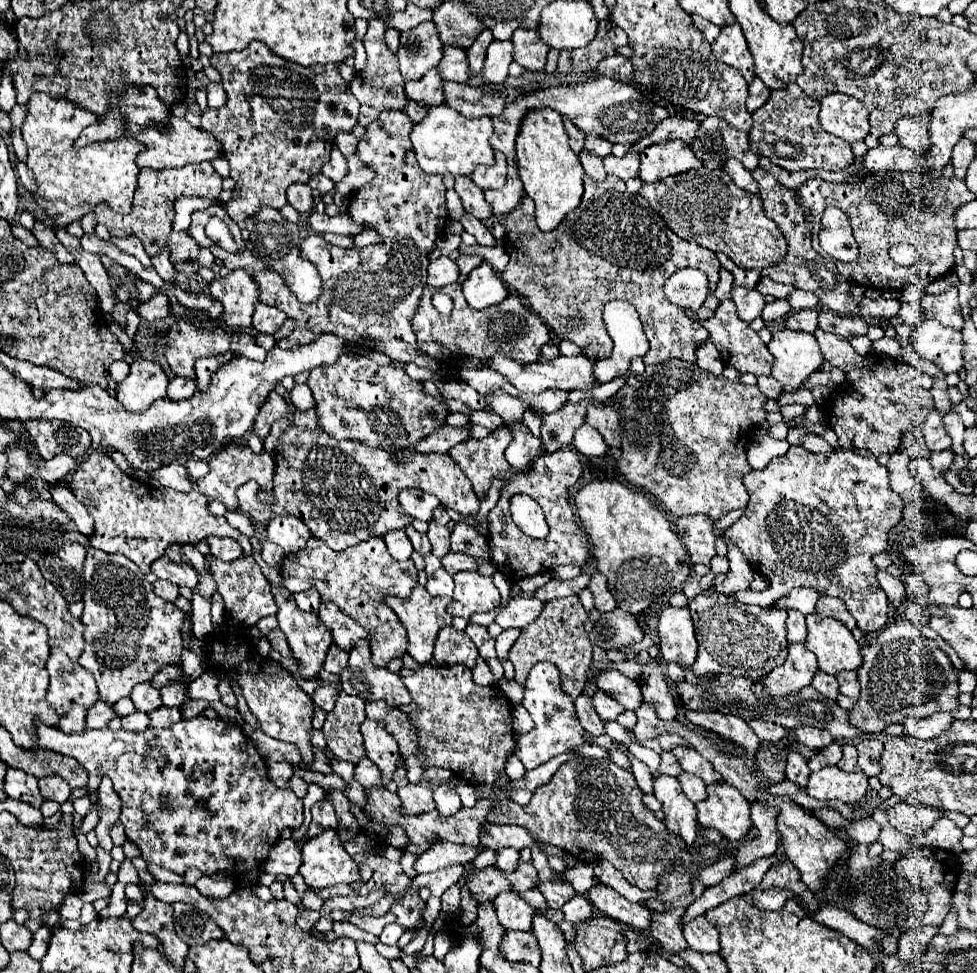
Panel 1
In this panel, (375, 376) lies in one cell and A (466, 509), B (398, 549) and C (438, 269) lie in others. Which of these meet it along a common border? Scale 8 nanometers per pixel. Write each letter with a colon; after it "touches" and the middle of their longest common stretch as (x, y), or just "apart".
A: touches (347, 438)
B: apart
C: apart

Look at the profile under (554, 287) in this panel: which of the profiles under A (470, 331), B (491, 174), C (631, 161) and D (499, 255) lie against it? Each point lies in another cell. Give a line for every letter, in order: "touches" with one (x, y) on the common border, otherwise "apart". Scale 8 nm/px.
A: touches (533, 310)
B: apart
C: touches (616, 176)
D: touches (508, 261)

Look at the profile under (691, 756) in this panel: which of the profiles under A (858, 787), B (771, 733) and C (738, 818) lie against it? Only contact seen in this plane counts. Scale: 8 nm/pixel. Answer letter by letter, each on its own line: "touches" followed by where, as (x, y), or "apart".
A: apart
B: apart
C: touches (713, 782)

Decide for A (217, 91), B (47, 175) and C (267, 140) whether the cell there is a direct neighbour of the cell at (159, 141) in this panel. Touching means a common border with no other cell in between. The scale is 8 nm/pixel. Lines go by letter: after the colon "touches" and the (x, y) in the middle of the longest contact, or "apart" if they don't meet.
A: apart
B: touches (139, 152)
C: touches (214, 137)

